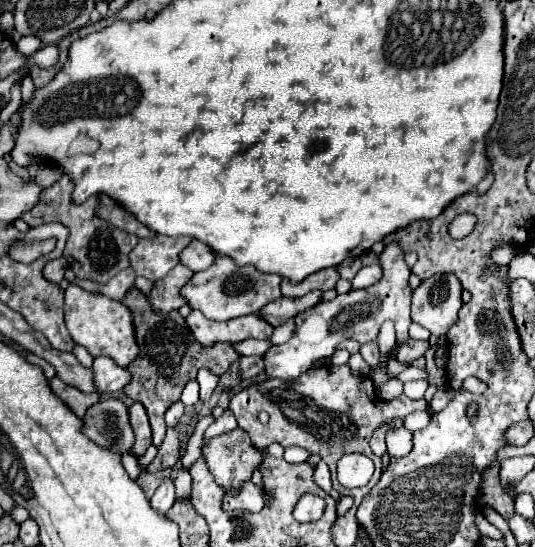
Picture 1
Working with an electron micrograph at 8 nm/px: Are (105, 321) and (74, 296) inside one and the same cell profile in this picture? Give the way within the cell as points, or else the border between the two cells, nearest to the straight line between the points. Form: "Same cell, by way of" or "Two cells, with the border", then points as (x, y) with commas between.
Same cell, by way of (86, 313)

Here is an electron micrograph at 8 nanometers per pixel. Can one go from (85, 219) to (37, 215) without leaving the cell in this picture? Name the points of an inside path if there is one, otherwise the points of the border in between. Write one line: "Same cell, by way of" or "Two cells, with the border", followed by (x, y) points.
Same cell, by way of (61, 214)

